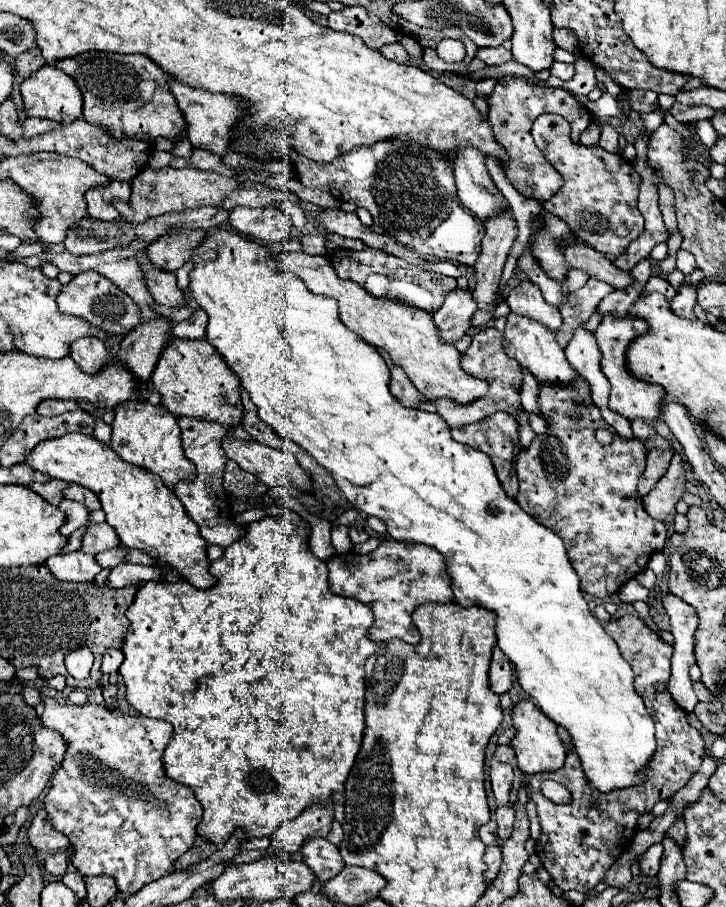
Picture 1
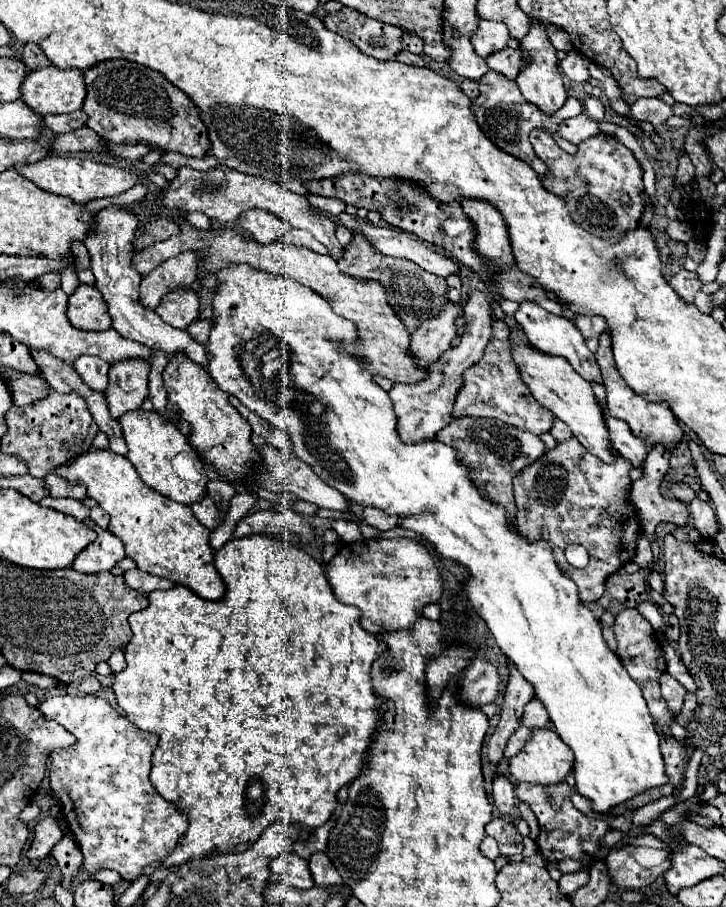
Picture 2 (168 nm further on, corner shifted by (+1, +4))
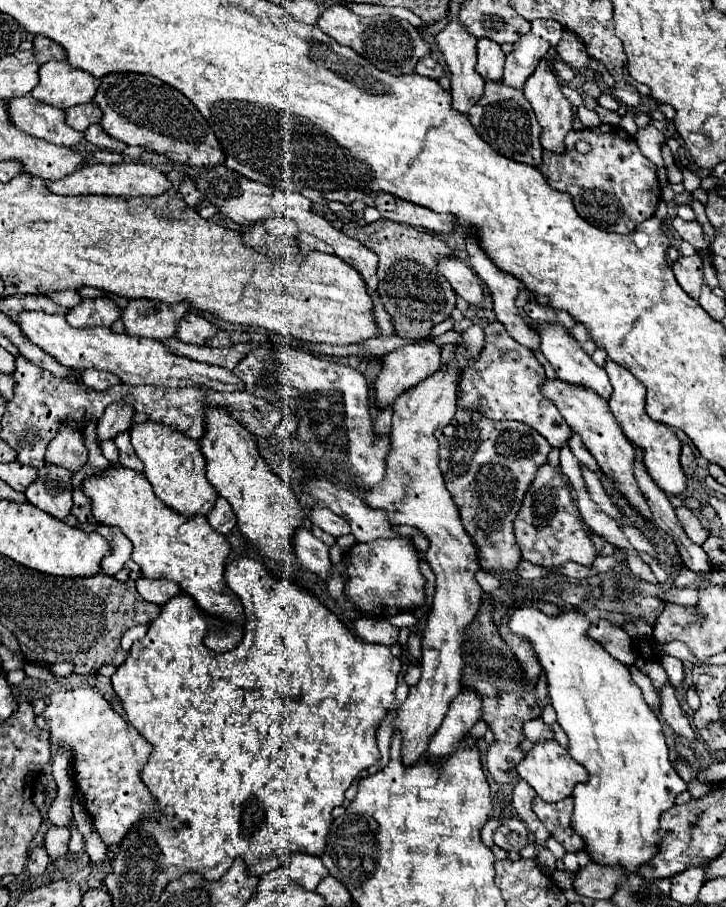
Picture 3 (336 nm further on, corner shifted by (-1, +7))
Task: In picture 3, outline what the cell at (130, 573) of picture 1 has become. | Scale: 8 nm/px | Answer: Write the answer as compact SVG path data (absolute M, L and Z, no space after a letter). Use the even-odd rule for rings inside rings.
M140 577L136 581L136 589L142 595L142 599L146 599L148 603L156 603L156 605L164 605L168 599L180 595L180 587L172 581L160 581L160 579L146 579Z

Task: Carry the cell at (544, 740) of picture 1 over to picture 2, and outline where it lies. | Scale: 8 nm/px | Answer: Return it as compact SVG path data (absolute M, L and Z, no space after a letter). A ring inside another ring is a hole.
M532 728L532 738L518 756L508 760L510 774L518 782L558 784L574 766L572 750L550 728Z

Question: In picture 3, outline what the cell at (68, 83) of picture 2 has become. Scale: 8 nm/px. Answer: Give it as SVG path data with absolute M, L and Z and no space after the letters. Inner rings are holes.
M48 61L40 67L38 75L40 81L32 89L32 95L60 109L92 101L100 85L100 79L74 69L68 61Z

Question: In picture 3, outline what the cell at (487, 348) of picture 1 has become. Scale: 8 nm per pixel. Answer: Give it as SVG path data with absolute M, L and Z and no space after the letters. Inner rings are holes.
M494 321L484 327L484 349L474 365L466 367L460 377L460 409L470 409L486 415L488 419L500 421L500 419L514 419L530 425L536 429L548 443L556 449L562 449L562 445L572 437L572 429L566 425L560 411L554 407L552 401L548 401L540 385L546 381L544 367L538 363L534 353L520 343L516 343L506 329Z

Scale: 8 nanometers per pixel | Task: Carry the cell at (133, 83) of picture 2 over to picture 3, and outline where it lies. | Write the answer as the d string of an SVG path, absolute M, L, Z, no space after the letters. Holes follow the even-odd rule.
M138 73L102 77L94 101L104 113L102 129L126 145L156 151L174 163L190 167L216 167L224 163L224 151L200 111L180 91L156 77Z

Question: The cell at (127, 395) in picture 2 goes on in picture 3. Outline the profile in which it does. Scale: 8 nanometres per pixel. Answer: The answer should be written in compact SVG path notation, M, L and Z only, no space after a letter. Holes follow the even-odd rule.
M112 403L106 407L104 415L98 419L98 429L96 429L96 441L102 443L106 439L114 439L118 433L124 433L132 425L132 405L130 403Z

